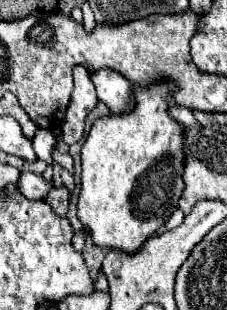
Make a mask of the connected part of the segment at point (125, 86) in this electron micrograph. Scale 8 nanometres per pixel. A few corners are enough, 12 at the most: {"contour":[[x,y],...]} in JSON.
{"contour":[[112,69],[90,79],[110,113],[132,107],[132,83]]}

